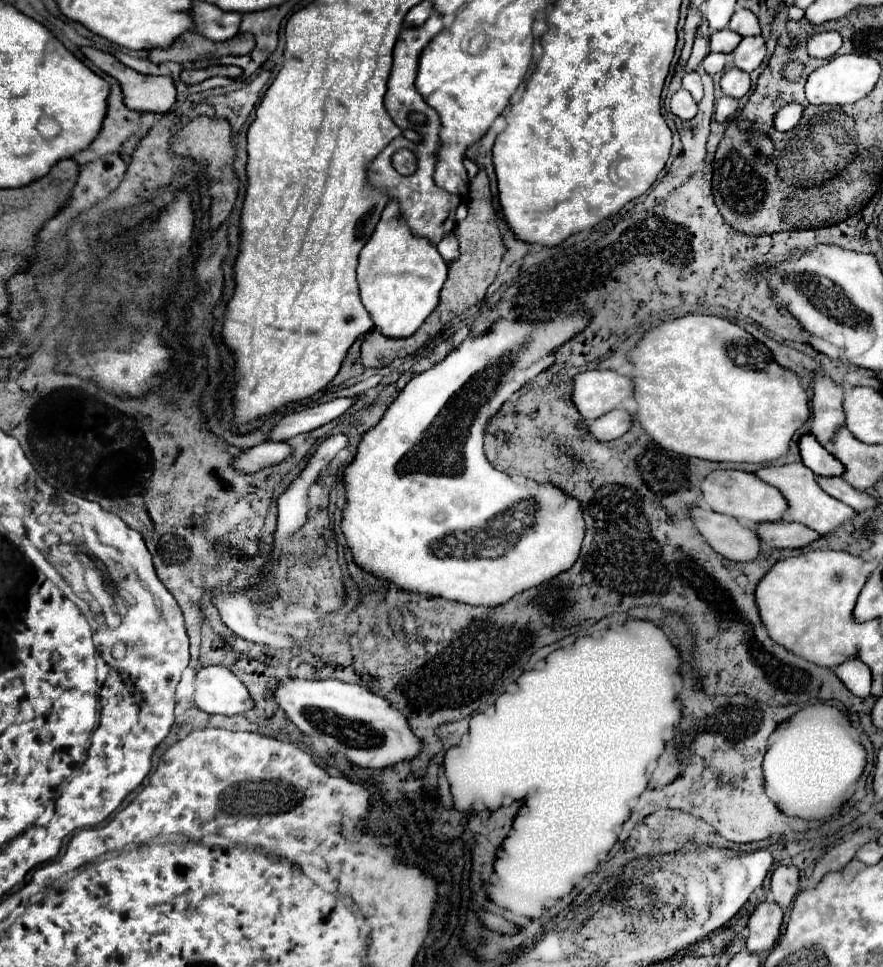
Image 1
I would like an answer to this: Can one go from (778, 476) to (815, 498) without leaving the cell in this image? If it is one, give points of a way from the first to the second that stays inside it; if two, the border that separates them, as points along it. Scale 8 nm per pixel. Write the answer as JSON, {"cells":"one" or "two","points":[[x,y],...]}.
{"cells":"one","points":[[796,493]]}

